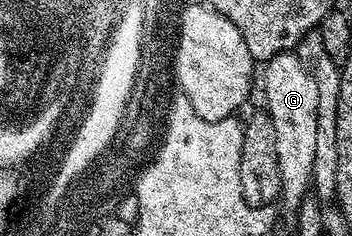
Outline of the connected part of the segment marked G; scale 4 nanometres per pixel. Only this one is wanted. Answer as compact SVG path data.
M295 53L279 54L269 59L268 63L272 65L272 74L262 74L262 84L267 104L266 112L271 116L277 141L279 201L282 208L284 206L294 212L303 205L307 197L305 194L311 189L317 144L318 90L311 71Z

